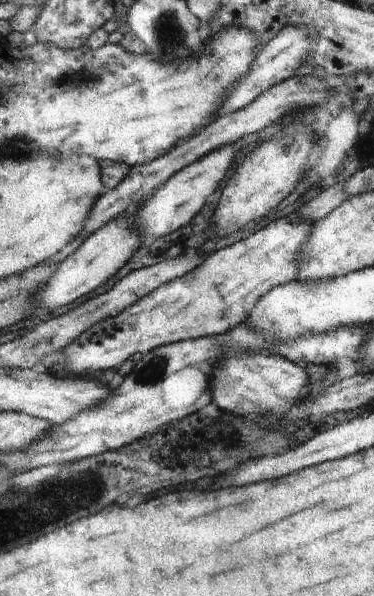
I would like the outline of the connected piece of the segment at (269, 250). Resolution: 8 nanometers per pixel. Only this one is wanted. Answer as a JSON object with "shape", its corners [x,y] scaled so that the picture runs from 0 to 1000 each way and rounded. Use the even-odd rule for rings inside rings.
{"shape":[[[786,354],[738,367],[639,406],[564,423],[516,453],[422,480],[393,497],[329,518],[313,530],[286,532],[227,554],[163,587],[176,607],[158,612],[150,626],[217,631],[222,626],[270,624],[286,617],[307,619],[307,614],[324,614],[324,607],[334,607],[361,591],[385,596],[390,591],[479,572],[594,562],[634,549],[636,544],[658,542],[668,523],[703,495],[746,478],[765,478],[794,470],[802,456],[799,443],[813,430],[813,414],[829,399],[829,386],[829,372],[818,371],[805,357]]]}

